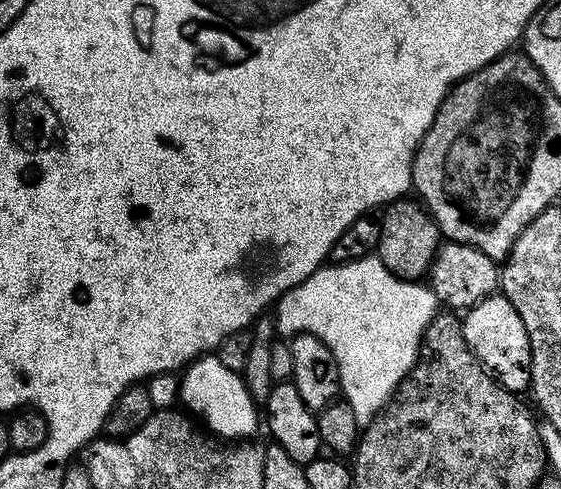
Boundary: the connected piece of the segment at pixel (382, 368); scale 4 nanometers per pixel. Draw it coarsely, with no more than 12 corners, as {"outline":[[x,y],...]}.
{"outline":[[378,256],[324,264],[275,302],[333,351],[360,426],[415,366],[431,288]]}

